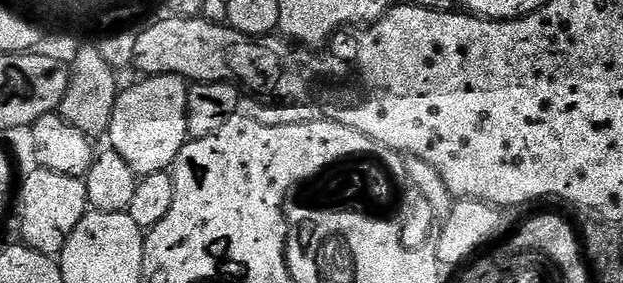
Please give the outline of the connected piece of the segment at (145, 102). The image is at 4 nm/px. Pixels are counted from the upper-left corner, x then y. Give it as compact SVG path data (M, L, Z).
M147 76L139 81L119 91L108 141L109 147L124 160L135 177L141 178L167 171L188 143L188 84L180 76Z

